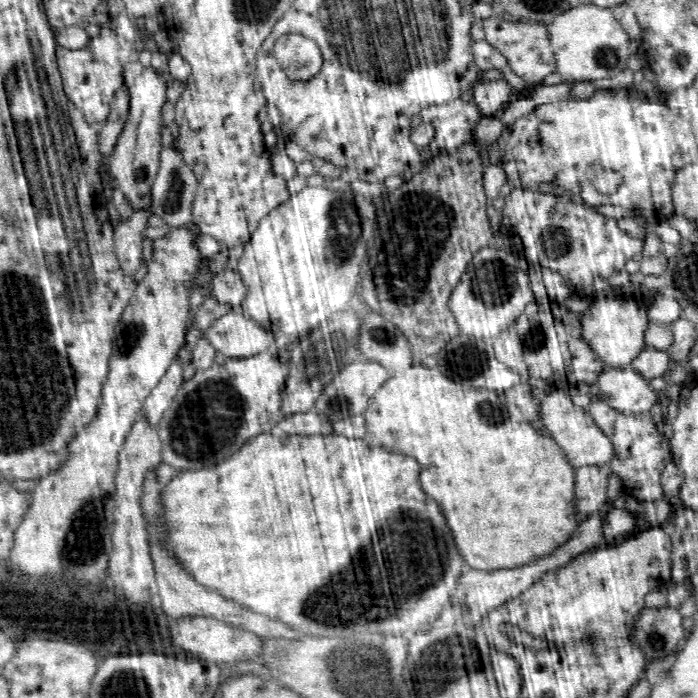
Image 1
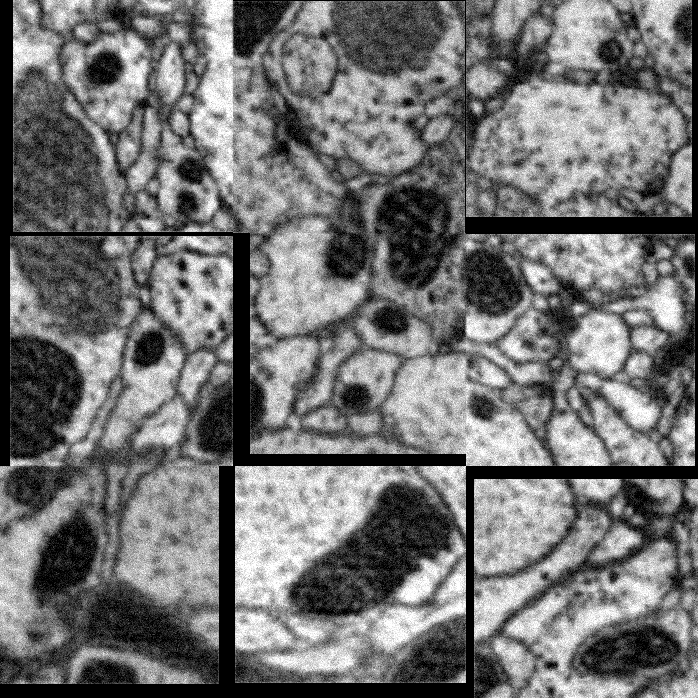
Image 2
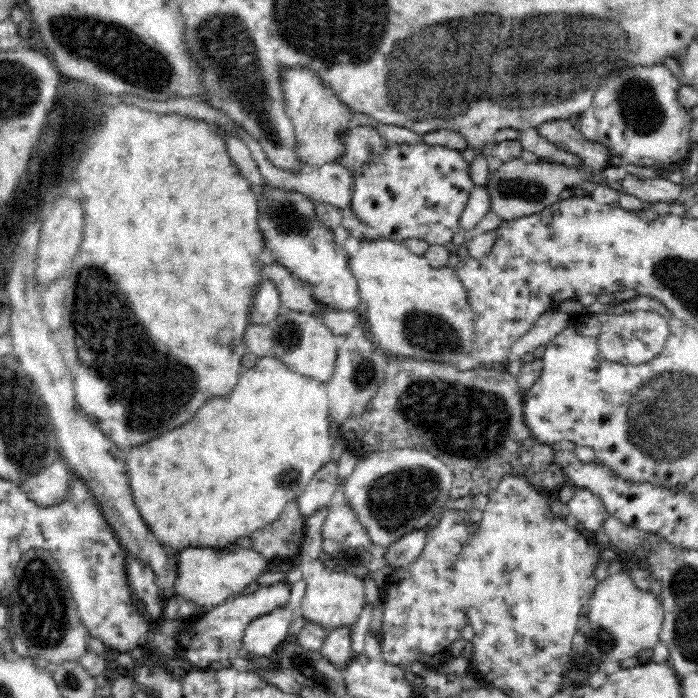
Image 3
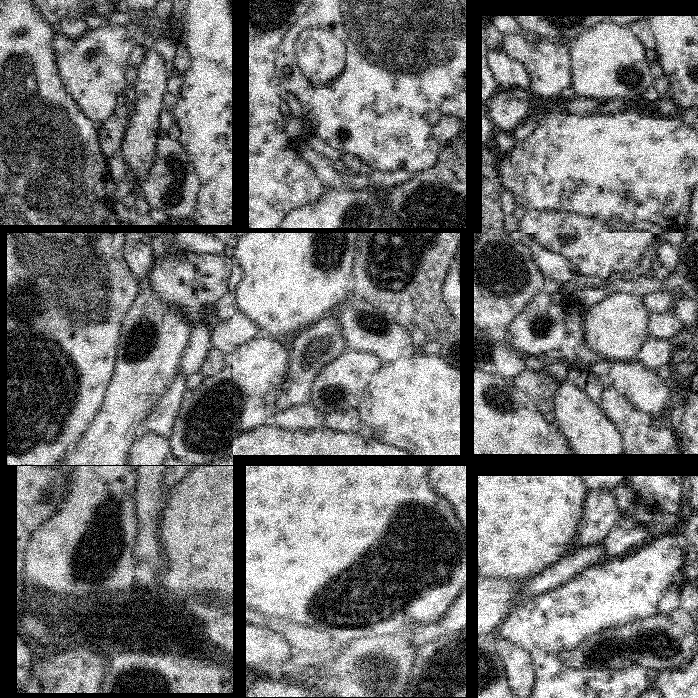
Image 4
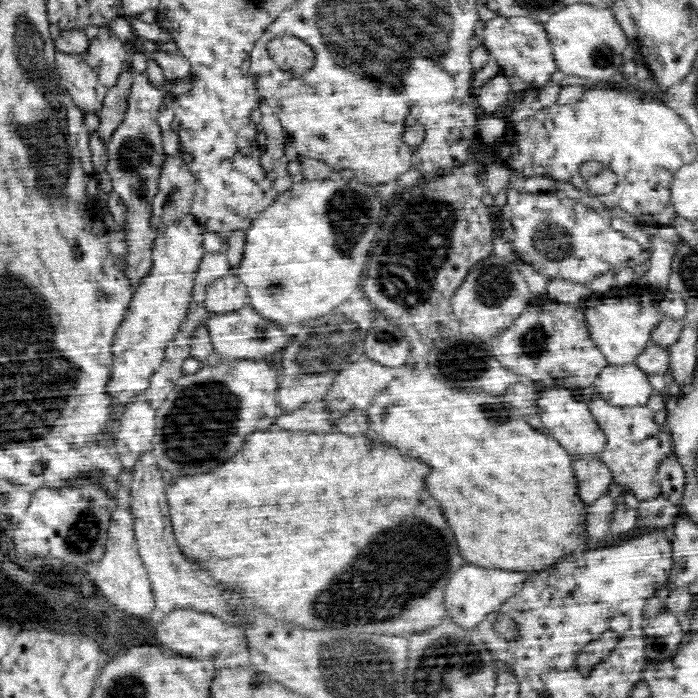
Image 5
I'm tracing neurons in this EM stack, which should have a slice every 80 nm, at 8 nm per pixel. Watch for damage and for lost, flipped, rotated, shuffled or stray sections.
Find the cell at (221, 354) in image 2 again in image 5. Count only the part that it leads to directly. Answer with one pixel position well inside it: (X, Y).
(242, 336)

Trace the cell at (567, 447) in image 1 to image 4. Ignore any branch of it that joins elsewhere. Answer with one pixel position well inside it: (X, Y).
(595, 440)

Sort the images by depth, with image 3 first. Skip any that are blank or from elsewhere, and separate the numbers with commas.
3, 2, 4, 1, 5

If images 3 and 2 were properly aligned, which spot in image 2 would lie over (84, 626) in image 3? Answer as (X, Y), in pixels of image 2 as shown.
(654, 605)

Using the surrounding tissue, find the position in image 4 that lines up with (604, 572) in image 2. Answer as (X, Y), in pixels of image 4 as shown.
(609, 568)

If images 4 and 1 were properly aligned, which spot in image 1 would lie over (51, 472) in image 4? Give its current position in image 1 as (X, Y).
(35, 478)

